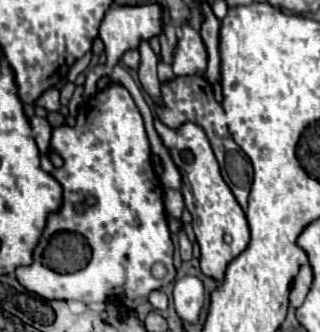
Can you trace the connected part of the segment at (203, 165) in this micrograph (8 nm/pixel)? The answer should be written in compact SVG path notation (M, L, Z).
M154 120L154 128L160 134L164 146L170 150L170 156L182 174L184 202L194 218L192 227L196 232L196 240L198 240L200 252L202 252L199 259L200 268L206 276L214 278L216 282L222 282L226 266L240 252L244 252L250 242L248 220L246 220L240 204L236 204L232 190L224 182L224 178L220 174L220 166L216 162L216 156L214 156L210 142L200 126L188 122L188 124L180 126L178 130L172 130L172 128L164 126L160 120Z

